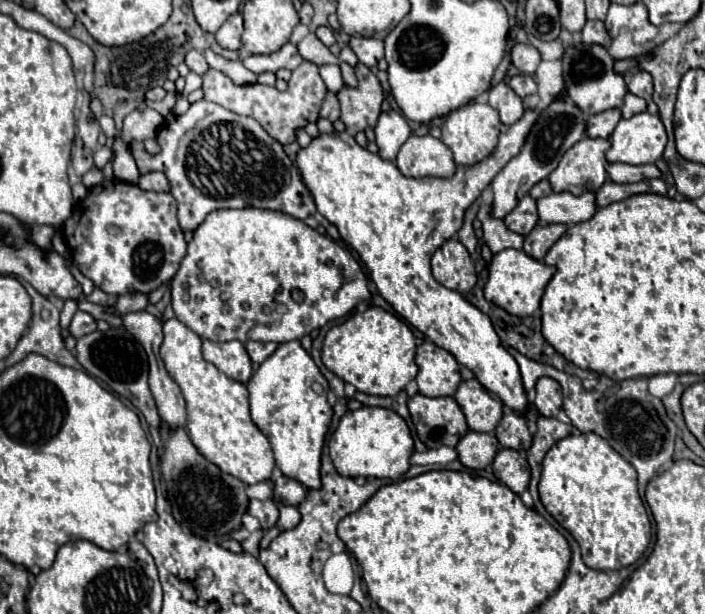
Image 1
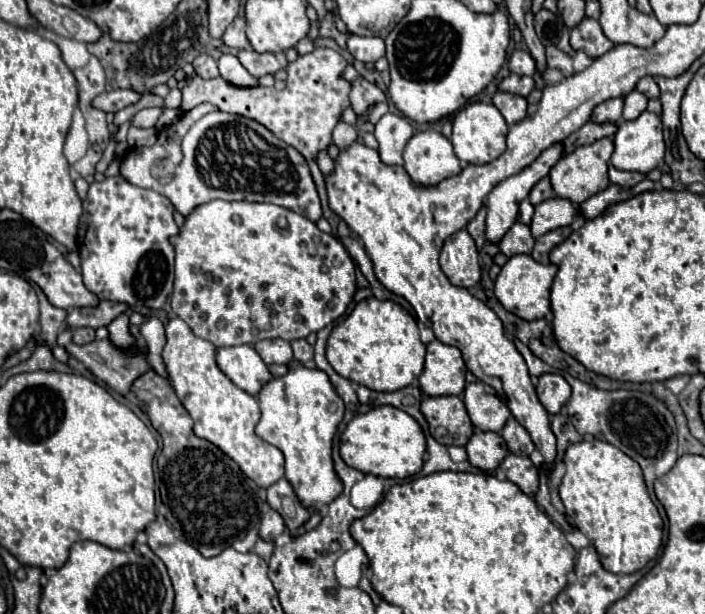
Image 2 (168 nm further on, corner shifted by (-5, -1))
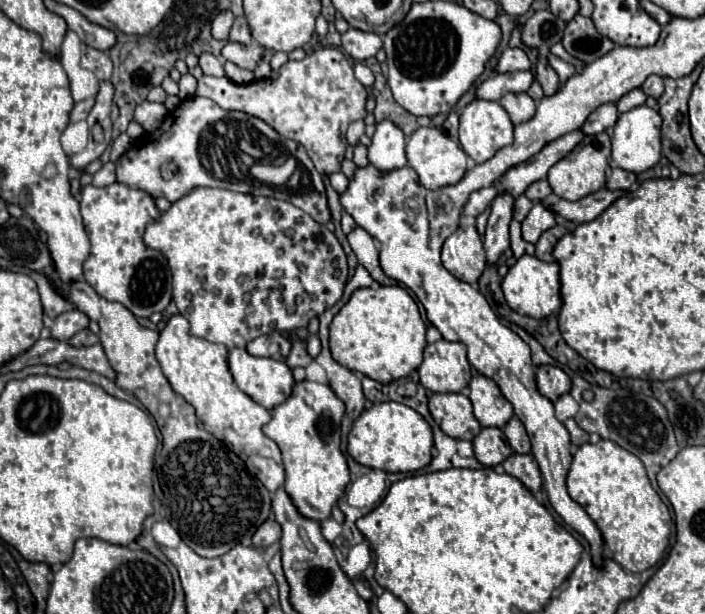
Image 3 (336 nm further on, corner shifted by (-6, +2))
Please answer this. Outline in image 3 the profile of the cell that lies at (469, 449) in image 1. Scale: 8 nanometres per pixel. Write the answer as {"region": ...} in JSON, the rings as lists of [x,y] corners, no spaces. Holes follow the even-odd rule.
{"region":[[[499,427],[481,429],[481,433],[473,439],[473,449],[477,461],[485,467],[495,467],[513,453],[511,445],[507,445],[507,437],[503,429]]]}

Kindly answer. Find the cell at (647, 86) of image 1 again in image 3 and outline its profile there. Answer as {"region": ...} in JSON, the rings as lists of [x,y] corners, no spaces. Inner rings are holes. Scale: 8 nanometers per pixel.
{"region":[[[659,75],[647,77],[647,81],[641,85],[641,89],[645,95],[659,99],[663,95],[663,77],[659,77]]]}

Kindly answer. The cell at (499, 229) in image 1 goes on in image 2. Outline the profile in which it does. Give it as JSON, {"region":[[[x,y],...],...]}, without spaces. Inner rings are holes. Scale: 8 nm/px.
{"region":[[[510,228],[498,242],[498,250],[508,258],[514,254],[530,254],[534,248],[534,236],[530,228]]]}

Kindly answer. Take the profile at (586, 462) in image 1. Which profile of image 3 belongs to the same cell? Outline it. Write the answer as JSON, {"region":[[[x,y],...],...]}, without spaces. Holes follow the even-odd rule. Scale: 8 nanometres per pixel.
{"region":[[[601,439],[595,445],[585,443],[573,455],[567,489],[571,499],[577,501],[597,523],[603,533],[605,547],[625,571],[645,571],[663,557],[669,547],[673,521],[667,505],[651,487],[645,465],[639,457],[613,441]]]}

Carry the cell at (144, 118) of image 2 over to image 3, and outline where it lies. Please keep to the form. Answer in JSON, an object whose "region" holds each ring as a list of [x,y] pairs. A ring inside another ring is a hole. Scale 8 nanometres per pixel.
{"region":[[[143,101],[141,105],[137,105],[135,109],[135,121],[147,131],[153,133],[155,129],[159,129],[159,125],[163,123],[167,115],[167,109],[163,103],[151,103],[151,101]]]}

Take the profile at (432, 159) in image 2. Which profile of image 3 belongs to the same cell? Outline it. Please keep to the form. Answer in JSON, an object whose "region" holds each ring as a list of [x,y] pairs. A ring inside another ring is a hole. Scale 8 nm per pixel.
{"region":[[[421,127],[417,129],[407,141],[407,161],[409,167],[419,175],[419,183],[425,189],[439,189],[445,185],[455,185],[463,179],[467,167],[467,155],[463,149],[443,131],[437,127]]]}

